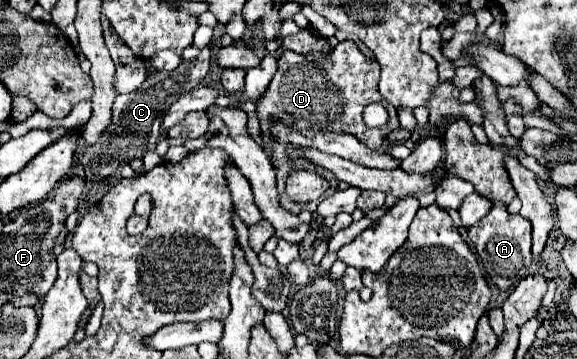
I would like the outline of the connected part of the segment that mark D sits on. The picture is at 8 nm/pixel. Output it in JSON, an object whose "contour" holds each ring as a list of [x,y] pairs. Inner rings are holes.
{"contour":[[[351,40],[339,42],[333,48],[331,56],[299,56],[295,52],[285,50],[279,56],[279,68],[277,68],[271,84],[267,86],[265,94],[255,102],[255,110],[257,110],[263,130],[267,130],[267,116],[279,116],[279,120],[283,120],[283,124],[291,124],[293,128],[331,128],[333,132],[347,132],[347,134],[357,136],[371,150],[379,150],[383,140],[387,138],[387,134],[391,134],[393,130],[399,128],[399,118],[397,118],[397,108],[393,108],[379,94],[377,84],[379,84],[379,64],[375,60],[365,58],[361,54],[361,50],[355,46],[355,42],[351,42]],[[373,102],[383,104],[389,112],[389,122],[383,128],[369,128],[363,122],[363,110],[365,110],[365,106],[369,106]]]}

